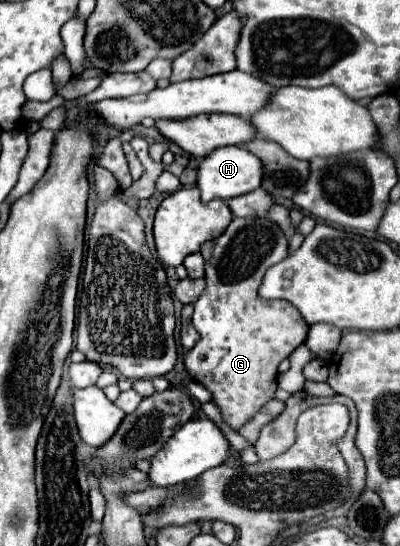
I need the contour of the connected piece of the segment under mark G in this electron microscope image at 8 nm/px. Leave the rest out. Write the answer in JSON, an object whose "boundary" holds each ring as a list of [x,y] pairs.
{"boundary":[[[234,218],[230,226],[224,230],[220,238],[214,240],[214,246],[208,248],[206,256],[206,290],[194,304],[192,324],[200,334],[196,346],[186,354],[184,364],[188,374],[202,384],[210,394],[212,402],[218,406],[222,420],[238,432],[246,420],[254,418],[254,414],[274,398],[276,394],[276,376],[278,364],[298,348],[308,334],[308,324],[302,320],[300,312],[292,304],[276,304],[270,300],[262,300],[258,296],[258,288],[264,272],[284,260],[288,256],[288,240],[284,232],[266,218]]]}

